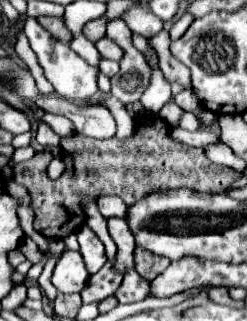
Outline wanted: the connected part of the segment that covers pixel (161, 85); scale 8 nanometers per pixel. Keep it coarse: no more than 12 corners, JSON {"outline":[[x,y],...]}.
{"outline":[[151,68],[141,96],[145,110],[159,112],[171,100],[171,84],[161,68]]}

